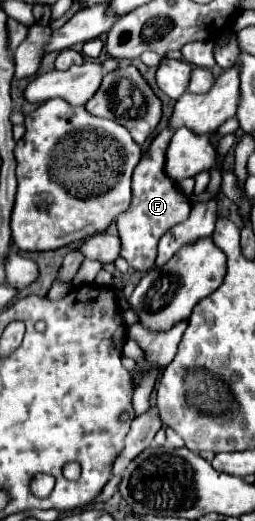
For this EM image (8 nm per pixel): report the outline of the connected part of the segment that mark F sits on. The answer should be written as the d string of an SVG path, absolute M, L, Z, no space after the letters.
M167 127L153 139L151 147L147 149L147 153L143 155L143 159L139 161L139 165L133 171L131 205L115 221L117 231L119 231L119 239L121 239L121 257L129 263L129 267L133 267L135 271L141 271L141 273L153 269L159 239L171 227L175 227L177 223L183 223L189 217L189 211L191 211L189 199L181 191L177 191L177 185L171 183L171 179L167 179L167 175L163 173L165 149L169 145L171 135L173 135L173 131Z

